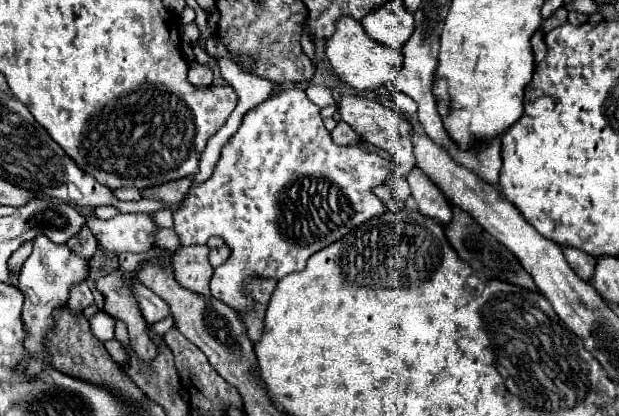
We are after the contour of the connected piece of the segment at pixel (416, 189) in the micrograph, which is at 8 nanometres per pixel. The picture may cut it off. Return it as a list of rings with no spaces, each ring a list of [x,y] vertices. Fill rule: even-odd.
[[[412,169],[412,173],[408,175],[408,183],[412,189],[412,197],[418,203],[418,211],[422,215],[428,215],[430,219],[436,219],[438,223],[448,223],[448,219],[452,219],[452,207],[450,203],[444,199],[442,191],[436,189],[434,183],[430,183],[430,179],[420,171],[420,169]]]

